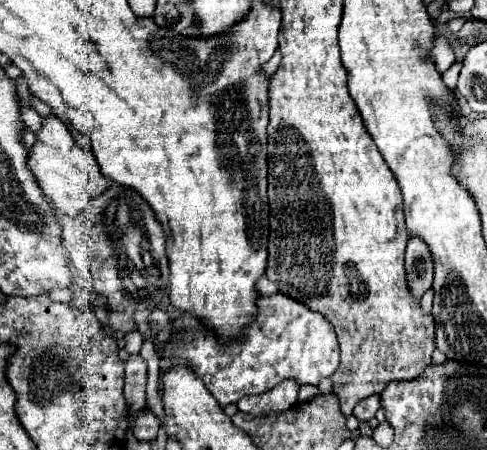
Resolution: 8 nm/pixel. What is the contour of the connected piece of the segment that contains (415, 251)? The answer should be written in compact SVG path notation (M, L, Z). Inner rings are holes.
M410 238L406 248L406 274L408 284L414 296L422 296L430 286L434 278L434 262L432 254L422 242L422 238Z

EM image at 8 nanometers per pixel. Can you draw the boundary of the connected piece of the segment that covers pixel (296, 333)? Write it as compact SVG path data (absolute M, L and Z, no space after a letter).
M284 294L258 296L256 306L258 312L254 322L250 322L250 326L246 326L240 338L232 340L230 346L226 346L226 342L218 342L218 338L214 338L214 334L210 334L210 330L206 330L206 326L202 326L202 322L194 318L194 314L180 314L174 320L174 338L170 338L170 346L166 346L166 354L160 354L160 374L164 374L164 370L170 370L172 366L186 364L194 374L202 378L208 392L218 400L218 404L226 406L226 404L236 404L240 398L248 394L264 394L286 378L296 380L300 386L318 384L322 378L328 378L334 374L334 370L338 370L340 350L338 350L334 326L330 326L330 322L322 314L308 310L302 302L286 298Z

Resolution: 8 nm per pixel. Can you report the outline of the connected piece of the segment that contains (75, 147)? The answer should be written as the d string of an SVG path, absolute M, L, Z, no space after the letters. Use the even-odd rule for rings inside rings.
M48 116L44 118L44 126L38 132L38 142L30 150L28 164L42 186L44 194L52 200L54 208L62 216L76 218L90 200L94 200L98 194L108 190L112 186L112 180L100 174L100 166L92 151L86 150L72 138L68 126L56 118Z

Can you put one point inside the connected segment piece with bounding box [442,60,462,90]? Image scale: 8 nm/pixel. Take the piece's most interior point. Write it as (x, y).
(450, 76)

